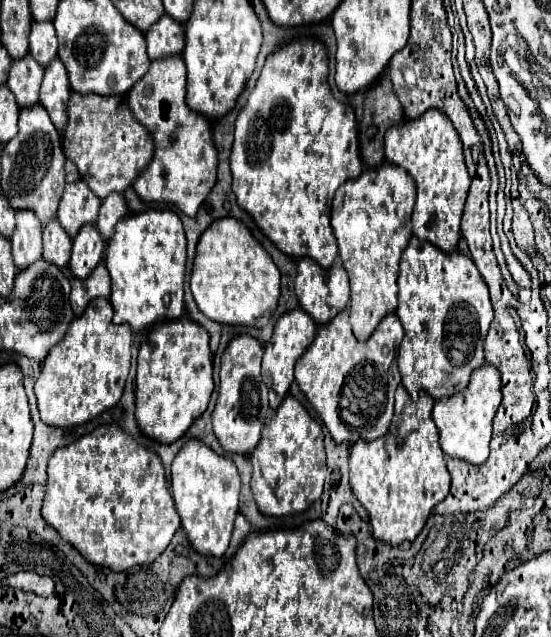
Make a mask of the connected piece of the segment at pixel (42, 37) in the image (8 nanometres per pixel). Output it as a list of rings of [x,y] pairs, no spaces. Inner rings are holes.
[[[32,22],[30,32],[30,54],[38,58],[42,66],[48,66],[58,54],[58,40],[52,22]]]

